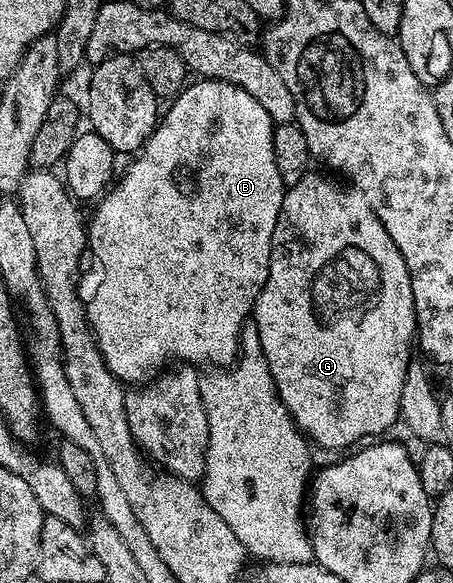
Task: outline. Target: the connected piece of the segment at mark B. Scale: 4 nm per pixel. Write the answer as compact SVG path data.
M200 78L192 83L189 83L180 95L169 103L172 105L169 106L168 113L165 116L163 113L159 117L156 129L152 131L143 148L135 153L133 160L136 161L124 173L121 171L115 183L95 201L96 209L92 212L92 220L90 216L86 224L86 248L90 256L92 252L92 272L85 271L80 277L78 285L80 300L84 303L88 325L96 335L96 344L100 348L106 366L115 374L117 380L128 386L143 385L146 378L169 363L168 359L193 366L216 364L212 366L220 370L227 369L237 359L240 351L240 332L244 329L244 325L249 323L256 307L258 294L268 281L274 226L278 222L278 214L282 210L286 191L282 174L278 174L278 162L274 158L272 119L270 114L266 114L266 110L262 110L262 102L250 98L246 90L230 82Z

